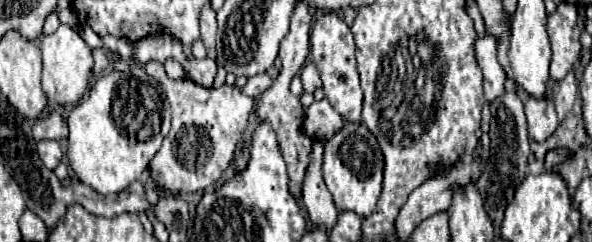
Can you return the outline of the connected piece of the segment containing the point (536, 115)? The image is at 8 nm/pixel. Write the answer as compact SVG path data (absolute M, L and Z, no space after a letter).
M531 98L525 104L525 114L527 114L527 124L529 124L529 136L531 140L537 140L537 142L547 140L559 124L555 106L547 98L541 98L541 100Z

